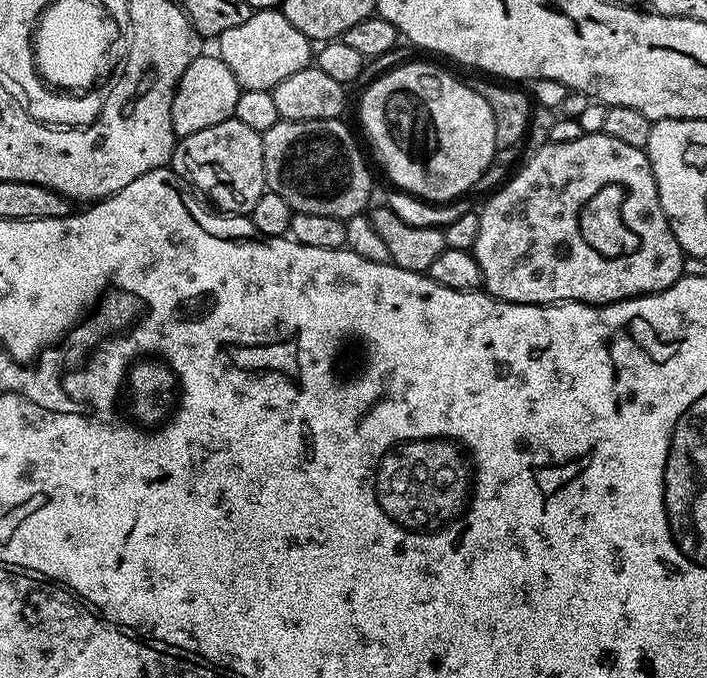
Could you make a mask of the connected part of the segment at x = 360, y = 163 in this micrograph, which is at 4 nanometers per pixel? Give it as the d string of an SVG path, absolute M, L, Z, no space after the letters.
M340 118L335 120L280 119L274 126L270 126L270 130L262 133L264 182L267 191L286 198L293 212L330 214L330 218L347 222L351 216L359 216L369 207L368 199L372 196L372 176L368 173L368 164L364 161L364 156L360 153L351 130L342 121L343 119Z

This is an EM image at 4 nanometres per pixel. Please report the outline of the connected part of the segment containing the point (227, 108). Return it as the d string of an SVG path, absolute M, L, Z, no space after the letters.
M219 55L197 56L186 66L172 99L172 129L177 137L198 134L198 130L206 130L206 126L218 126L218 122L233 119L241 91L234 74L230 74L230 66L226 66Z

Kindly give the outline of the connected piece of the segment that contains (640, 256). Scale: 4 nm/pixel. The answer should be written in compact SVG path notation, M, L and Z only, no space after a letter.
M590 132L574 142L549 142L546 146L535 149L532 157L520 168L520 173L513 180L508 180L488 201L484 209L479 209L480 225L474 255L482 270L484 279L482 288L488 295L497 300L514 302L515 304L558 304L575 302L578 304L613 304L616 300L631 300L634 296L648 296L652 292L666 290L684 275L685 254L679 242L674 238L672 228L668 224L666 214L662 210L662 202L658 198L658 186L648 161L645 149L626 146L626 142L618 142L618 138L610 138L604 132Z

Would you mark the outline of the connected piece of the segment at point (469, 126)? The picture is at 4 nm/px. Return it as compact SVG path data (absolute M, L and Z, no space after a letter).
M400 64L397 68L389 70L385 76L380 76L364 92L364 97L360 100L360 124L364 127L366 135L372 139L372 148L376 151L376 156L380 159L380 164L384 167L384 172L393 180L397 189L406 193L411 193L427 202L452 202L463 197L464 192L468 192L484 175L488 172L488 167L492 164L492 159L498 153L496 142L496 127L494 126L494 114L486 102L486 98L479 91L476 92L468 84L463 84L456 76L451 76L448 72L443 72L440 68L435 68L432 64Z

